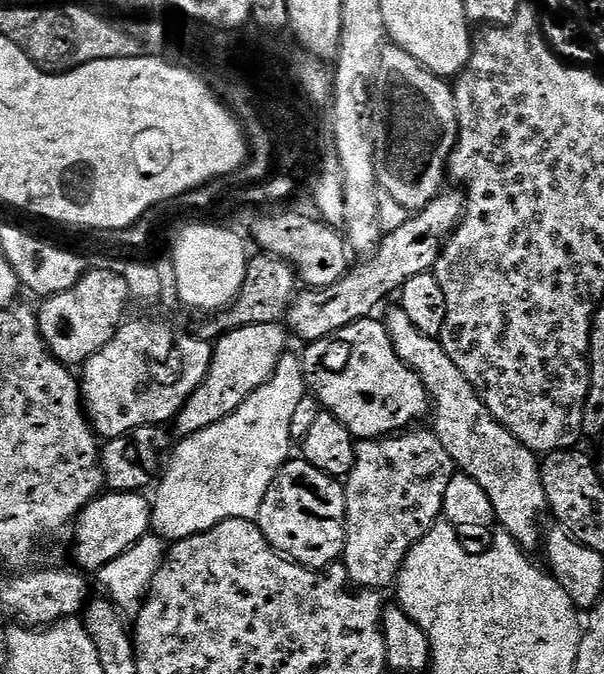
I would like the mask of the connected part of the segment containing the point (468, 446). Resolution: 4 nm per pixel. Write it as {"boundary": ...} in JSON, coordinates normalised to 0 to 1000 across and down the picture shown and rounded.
{"boundary":[[[649,454],[649,458],[641,463],[639,472],[636,470],[636,482],[646,496],[647,506],[652,507],[654,524],[687,552],[694,553],[700,570],[707,573],[709,589],[717,605],[715,617],[717,620],[720,617],[712,635],[722,642],[732,662],[738,662],[738,674],[745,674],[745,680],[755,687],[757,696],[763,702],[785,711],[798,721],[800,727],[805,727],[805,734],[811,739],[816,752],[820,776],[833,788],[841,789],[844,798],[851,798],[851,804],[859,813],[868,815],[876,822],[886,820],[886,813],[889,818],[897,807],[897,783],[896,789],[892,783],[894,770],[904,766],[907,760],[907,740],[904,739],[904,727],[897,727],[894,682],[889,672],[879,671],[871,662],[864,662],[864,656],[858,656],[858,650],[851,650],[851,644],[844,644],[844,638],[833,635],[811,614],[811,608],[791,591],[791,585],[778,573],[778,567],[772,565],[772,558],[747,536],[724,500],[699,496],[685,484],[685,478],[679,478],[672,463],[659,454]]]}

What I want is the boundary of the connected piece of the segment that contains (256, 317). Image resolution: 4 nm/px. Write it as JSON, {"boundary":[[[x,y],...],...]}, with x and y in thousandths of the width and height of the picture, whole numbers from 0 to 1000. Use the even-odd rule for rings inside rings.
{"boundary":[[[424,377],[409,387],[406,418],[397,433],[379,454],[356,466],[346,467],[346,475],[338,475],[328,488],[331,503],[356,507],[373,493],[399,487],[401,484],[434,484],[455,481],[472,473],[477,453],[493,432],[493,411],[483,393],[462,386],[457,380]]]}

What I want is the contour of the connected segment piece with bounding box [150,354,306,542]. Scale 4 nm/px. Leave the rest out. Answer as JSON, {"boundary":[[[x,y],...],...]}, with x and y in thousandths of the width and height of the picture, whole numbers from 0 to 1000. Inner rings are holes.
{"boundary":[[[472,525],[460,537],[450,559],[434,573],[427,573],[427,579],[421,579],[421,585],[414,585],[414,591],[407,591],[407,596],[401,596],[401,602],[394,602],[387,614],[368,620],[368,626],[354,626],[354,632],[341,632],[303,648],[283,666],[281,681],[257,720],[258,737],[253,734],[248,742],[250,788],[273,804],[290,804],[315,798],[321,792],[334,792],[361,780],[361,774],[387,769],[424,772],[434,757],[434,739],[440,739],[440,727],[447,727],[454,709],[480,681],[477,669],[487,663],[480,625],[487,607],[493,604],[493,596],[500,596],[505,585],[503,542],[498,530]]]}

